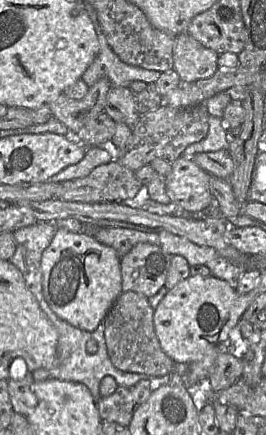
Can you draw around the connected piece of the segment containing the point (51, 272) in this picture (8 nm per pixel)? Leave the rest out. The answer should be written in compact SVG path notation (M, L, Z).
M58 228L50 245L43 251L42 260L43 294L52 311L71 325L93 332L105 319L122 291L120 258L116 250L100 243L87 232L74 233Z

